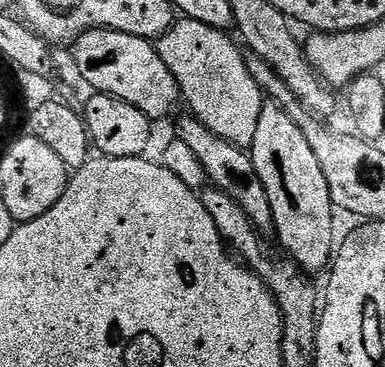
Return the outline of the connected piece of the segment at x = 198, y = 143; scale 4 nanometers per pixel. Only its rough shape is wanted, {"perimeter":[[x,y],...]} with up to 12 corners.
{"perimeter":[[193,114],[174,124],[209,183],[275,231],[271,203],[247,149]]}

